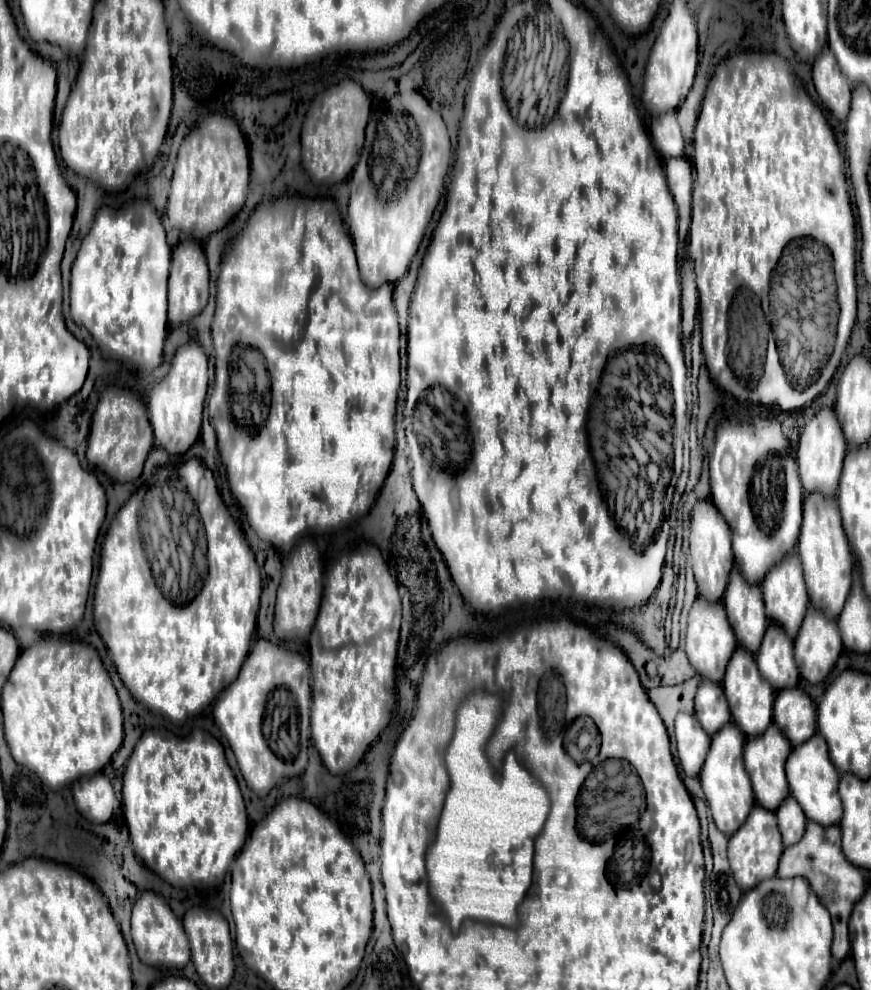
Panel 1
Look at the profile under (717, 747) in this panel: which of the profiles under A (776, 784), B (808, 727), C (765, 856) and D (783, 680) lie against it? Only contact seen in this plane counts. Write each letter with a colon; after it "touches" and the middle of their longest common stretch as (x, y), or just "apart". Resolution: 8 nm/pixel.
A: touches (747, 772)
B: apart
C: touches (744, 821)
D: apart

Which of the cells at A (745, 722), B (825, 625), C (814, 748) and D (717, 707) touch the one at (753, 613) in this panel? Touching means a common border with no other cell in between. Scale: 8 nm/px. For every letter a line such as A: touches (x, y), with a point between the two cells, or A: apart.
A: touches (746, 648)
B: apart
C: apart
D: apart

